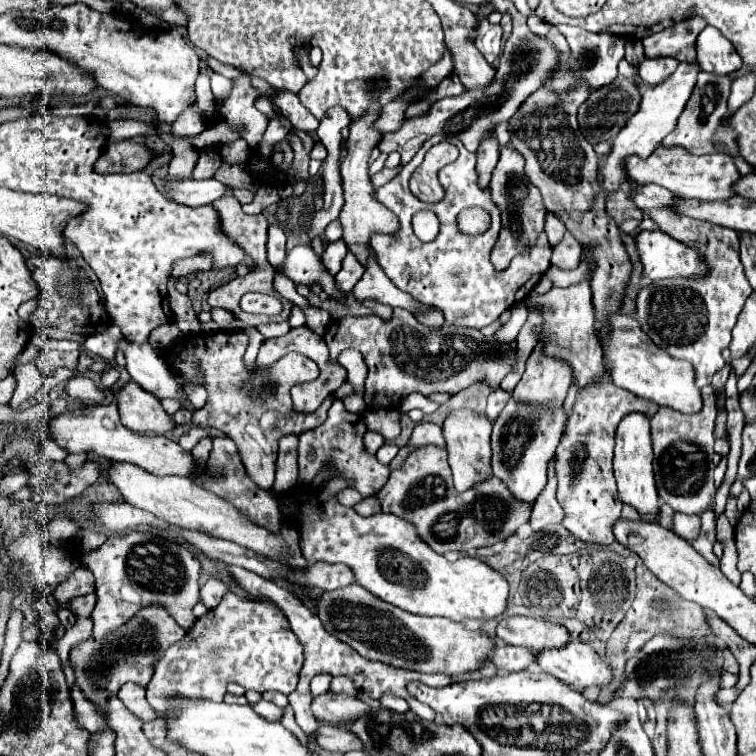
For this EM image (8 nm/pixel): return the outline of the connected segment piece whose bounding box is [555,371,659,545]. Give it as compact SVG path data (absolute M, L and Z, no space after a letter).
M605 371L605 381L601 385L593 385L593 389L585 389L585 393L577 395L577 403L569 417L565 435L557 447L557 501L565 511L563 527L571 531L575 537L587 543L611 545L615 541L611 527L621 515L623 503L617 495L617 485L613 477L613 445L615 445L615 427L625 417L625 413L641 411L645 415L653 415L659 409L657 403L645 401L617 385L613 385L609 373Z

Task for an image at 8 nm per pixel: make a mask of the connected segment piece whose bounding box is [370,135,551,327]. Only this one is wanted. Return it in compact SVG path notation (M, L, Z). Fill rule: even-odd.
M435 135L427 139L419 149L419 153L413 157L413 161L409 161L395 179L375 189L375 199L379 199L379 203L385 205L389 211L393 211L393 215L399 219L399 229L395 235L373 234L371 236L370 244L376 251L379 265L401 291L409 293L413 299L425 305L437 307L445 315L447 323L477 325L477 327L485 327L493 323L499 317L499 313L503 313L505 307L523 301L551 265L551 245L547 241L547 235L543 233L527 257L513 259L505 271L497 271L493 267L491 249L501 229L501 213L489 197L489 189L483 191L477 189L475 153L469 153L457 137ZM441 141L449 141L457 145L459 157L439 171L439 181L447 193L445 199L441 203L429 205L419 201L411 193L409 179L413 171L423 163L425 153L431 149L431 145L437 145ZM471 207L481 207L491 215L491 227L479 235L467 235L457 227L457 215L463 209L471 209ZM419 211L433 211L439 219L441 229L433 243L419 241L419 237L413 232L411 217Z

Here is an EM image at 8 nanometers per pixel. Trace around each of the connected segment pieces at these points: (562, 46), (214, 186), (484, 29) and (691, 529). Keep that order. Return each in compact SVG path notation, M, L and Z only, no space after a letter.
M555 26L551 27L546 37L561 52L570 52L570 48L565 37L558 31L558 29Z
M185 179L185 181L167 183L167 195L173 201L187 205L187 207L211 205L213 201L221 199L227 193L233 193L233 189L229 185L223 185L221 181L215 181L215 179L205 179L205 181Z
M479 17L475 45L483 53L483 57L489 61L489 65L495 65L501 53L501 35L503 31L499 25L491 25L487 17Z
M675 513L673 515L673 531L685 539L685 541L695 541L701 533L701 519L699 515L685 515L685 513Z

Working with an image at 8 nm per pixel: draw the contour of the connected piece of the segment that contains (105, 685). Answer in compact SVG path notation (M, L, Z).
M151 605L149 609L141 609L133 621L127 621L117 633L105 637L105 641L87 639L71 649L71 661L75 667L75 679L83 693L101 707L101 701L109 697L109 693L117 693L119 685L127 681L135 681L147 685L151 679L151 665L161 657L161 653L173 643L179 641L185 631L173 621L165 609Z

